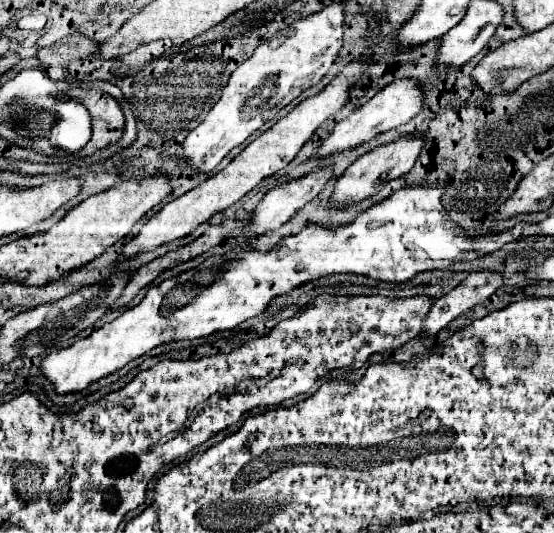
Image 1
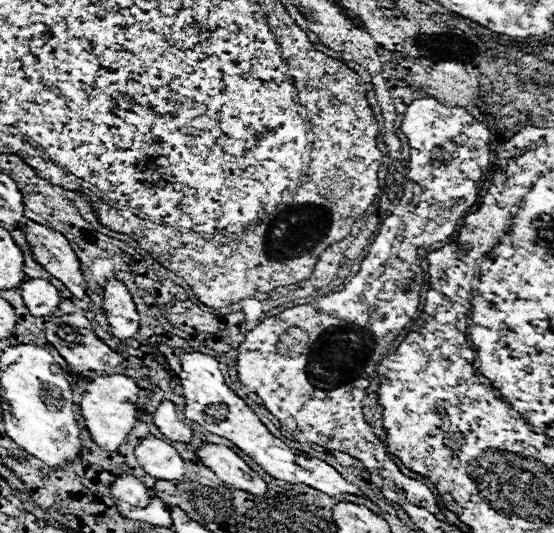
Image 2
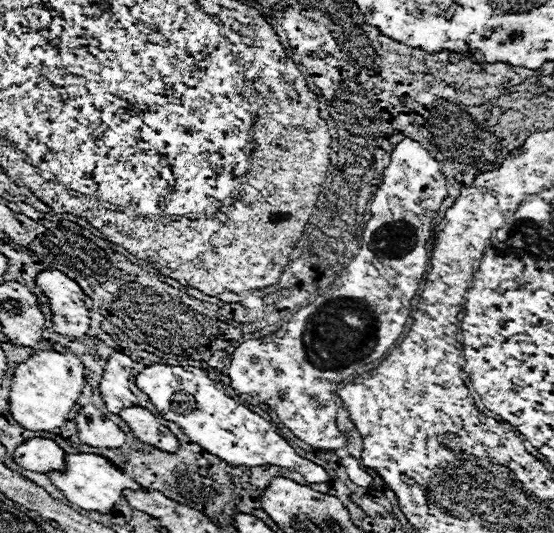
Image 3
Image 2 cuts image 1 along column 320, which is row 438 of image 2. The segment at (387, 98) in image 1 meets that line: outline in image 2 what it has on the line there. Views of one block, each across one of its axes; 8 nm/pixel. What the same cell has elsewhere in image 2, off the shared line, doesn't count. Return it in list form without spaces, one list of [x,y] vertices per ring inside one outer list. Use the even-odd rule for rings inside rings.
[[[154,436],[140,440],[140,444],[134,448],[134,456],[150,476],[160,480],[176,480],[184,476],[184,460],[164,440]]]

